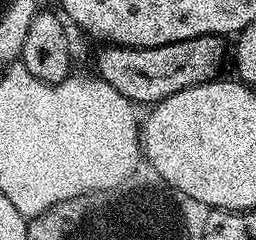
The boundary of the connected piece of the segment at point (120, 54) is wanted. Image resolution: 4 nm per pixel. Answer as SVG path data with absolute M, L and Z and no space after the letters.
M199 36L152 48L105 45L96 58L96 72L101 80L133 104L142 102L150 106L184 89L214 80L219 75L218 66L224 56L222 44L217 37Z

